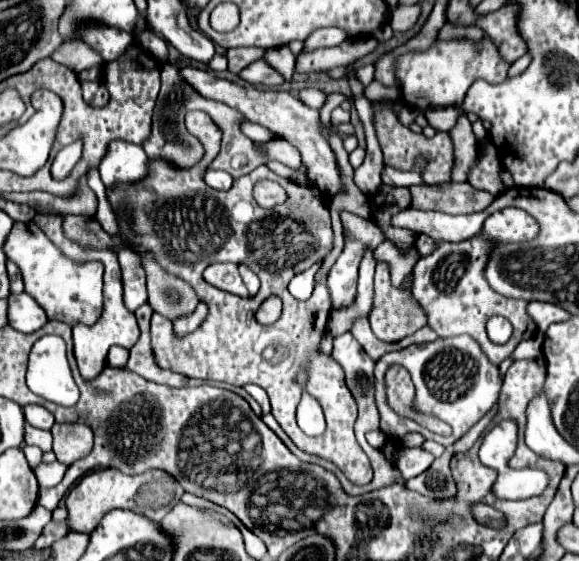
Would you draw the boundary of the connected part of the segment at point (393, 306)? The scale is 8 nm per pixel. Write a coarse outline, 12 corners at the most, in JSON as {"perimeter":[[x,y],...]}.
{"perimeter":[[378,263],[369,322],[374,335],[400,341],[426,325],[410,293],[390,285]]}

